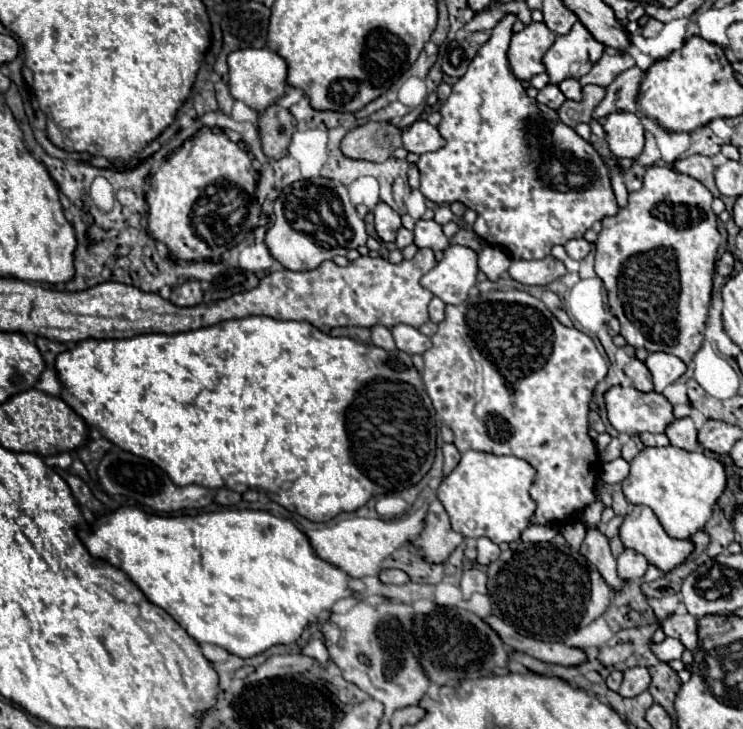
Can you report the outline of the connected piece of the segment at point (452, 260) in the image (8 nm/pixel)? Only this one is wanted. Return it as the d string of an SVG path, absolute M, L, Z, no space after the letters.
M449 246L443 260L421 276L421 286L431 290L445 304L465 302L469 290L477 284L477 252L469 246Z

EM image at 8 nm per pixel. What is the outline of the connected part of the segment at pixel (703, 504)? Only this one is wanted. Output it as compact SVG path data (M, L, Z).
M677 446L645 448L633 458L631 472L621 488L627 502L649 506L671 538L689 538L705 526L717 498L723 494L725 470L719 460L703 452L687 452Z

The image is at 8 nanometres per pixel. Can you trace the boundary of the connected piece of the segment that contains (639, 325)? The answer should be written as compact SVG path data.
M649 166L643 188L631 192L629 204L615 216L603 220L603 232L595 242L595 272L603 280L609 294L609 306L621 322L621 336L633 348L667 352L681 358L685 364L691 362L701 348L705 340L707 310L711 306L711 272L715 270L717 248L721 244L711 202L713 194L699 180L667 166Z

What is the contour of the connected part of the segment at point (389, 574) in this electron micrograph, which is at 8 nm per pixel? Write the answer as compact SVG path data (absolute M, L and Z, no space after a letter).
M385 570L379 574L385 584L407 584L409 576L403 570Z

